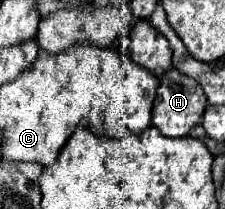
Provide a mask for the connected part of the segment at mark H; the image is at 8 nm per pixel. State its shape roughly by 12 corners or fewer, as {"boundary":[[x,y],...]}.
{"boundary":[[172,68],[160,76],[152,124],[186,136],[208,100],[200,84]]}

